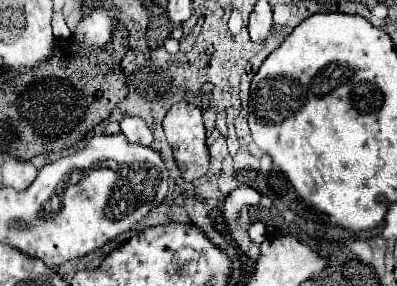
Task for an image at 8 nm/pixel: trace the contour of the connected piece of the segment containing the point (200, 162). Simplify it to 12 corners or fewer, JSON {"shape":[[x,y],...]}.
{"shape":[[173,105],[163,129],[185,181],[209,169],[201,109]]}

